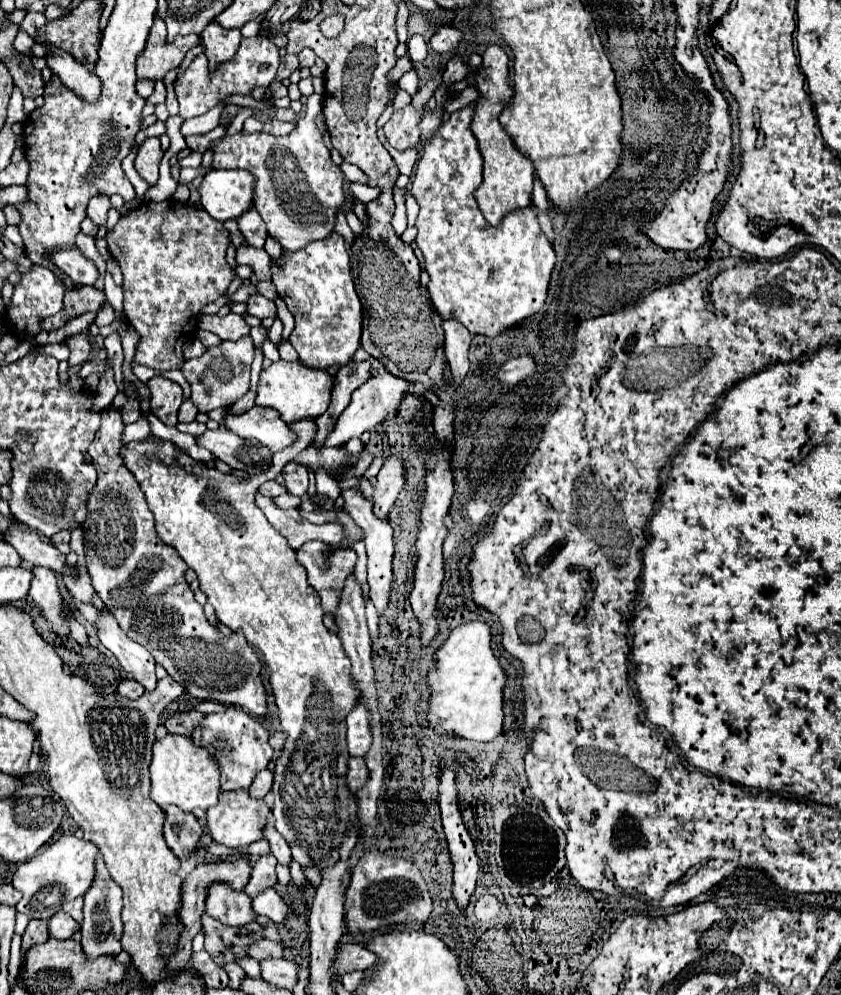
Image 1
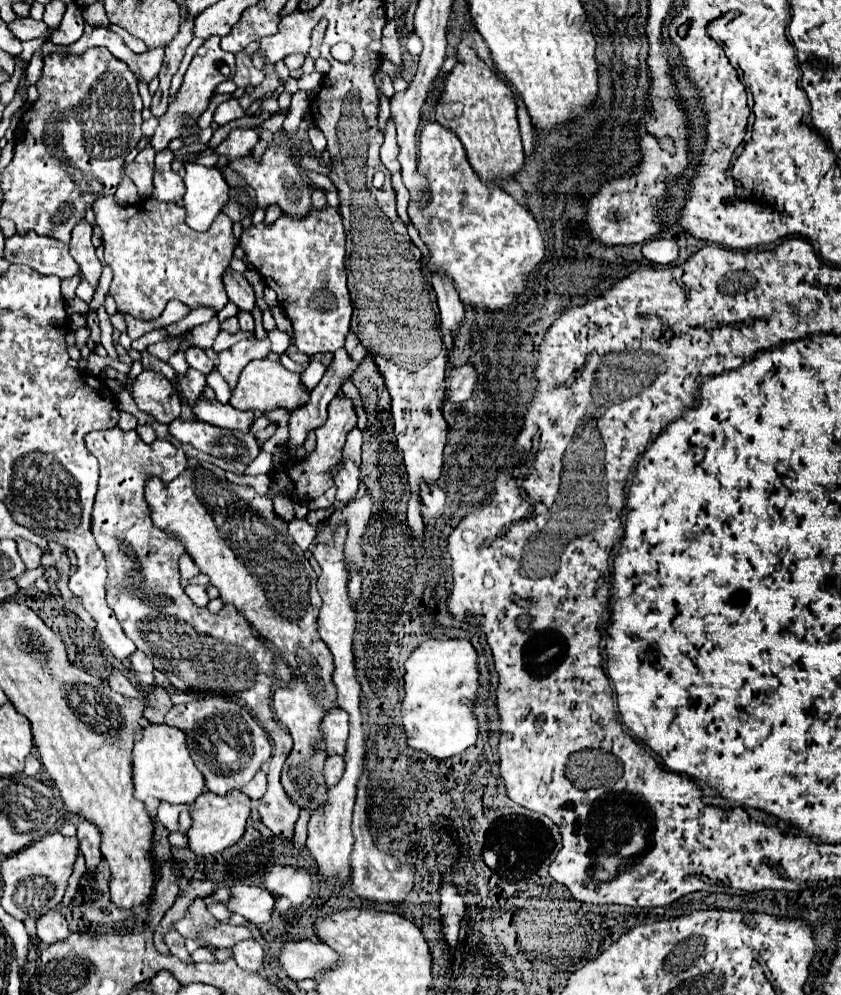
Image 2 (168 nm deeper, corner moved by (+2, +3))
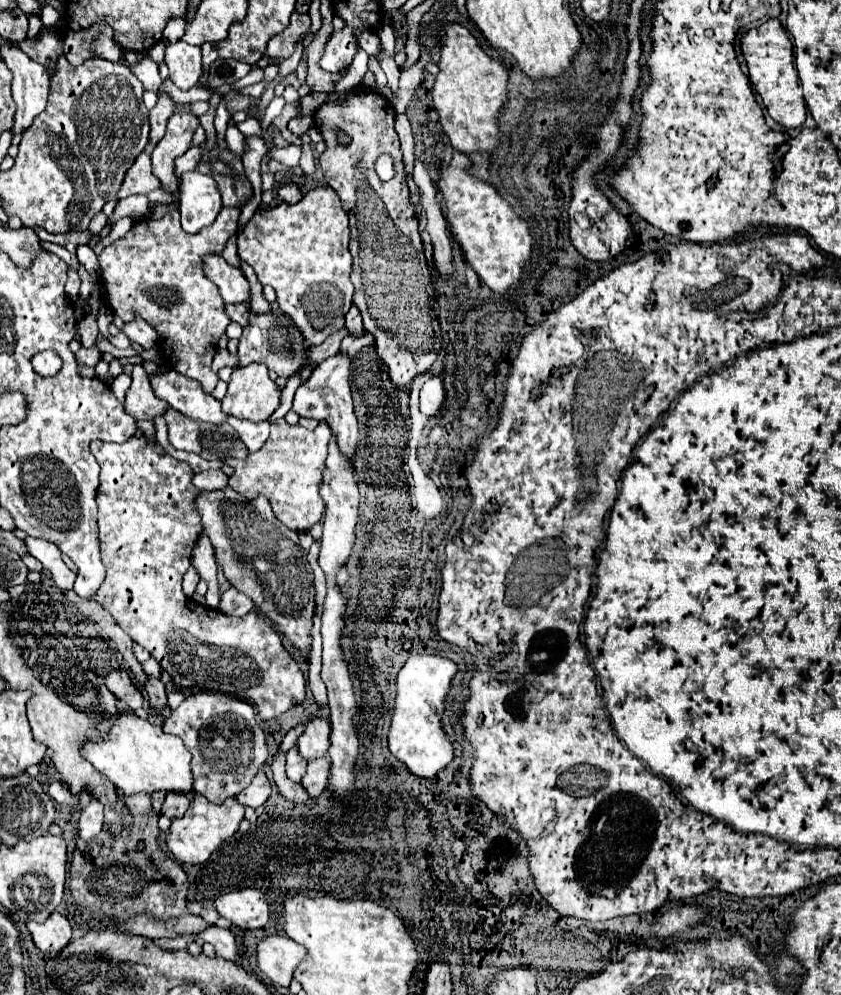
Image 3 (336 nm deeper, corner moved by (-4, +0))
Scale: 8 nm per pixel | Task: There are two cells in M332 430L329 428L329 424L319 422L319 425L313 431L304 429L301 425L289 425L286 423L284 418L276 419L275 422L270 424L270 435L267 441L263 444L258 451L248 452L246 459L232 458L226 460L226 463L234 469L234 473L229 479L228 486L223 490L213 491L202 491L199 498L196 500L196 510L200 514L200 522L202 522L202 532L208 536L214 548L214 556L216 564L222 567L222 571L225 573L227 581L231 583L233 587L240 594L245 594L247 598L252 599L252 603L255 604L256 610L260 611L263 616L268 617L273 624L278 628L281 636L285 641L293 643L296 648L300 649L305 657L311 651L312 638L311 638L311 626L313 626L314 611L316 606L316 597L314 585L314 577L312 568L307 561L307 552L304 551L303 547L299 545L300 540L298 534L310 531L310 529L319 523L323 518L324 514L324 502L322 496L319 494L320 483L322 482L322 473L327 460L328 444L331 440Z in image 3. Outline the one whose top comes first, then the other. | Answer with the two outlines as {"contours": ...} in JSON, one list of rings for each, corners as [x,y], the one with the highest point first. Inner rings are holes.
{"contours":[[[[284,418],[276,419],[270,424],[267,441],[258,451],[248,452],[246,459],[226,460],[234,469],[228,486],[247,500],[266,497],[276,519],[296,534],[310,531],[322,520],[325,510],[319,490],[331,434],[329,424],[324,422],[319,422],[313,431],[308,431],[299,424],[289,425]]],[[[231,486],[219,491],[203,490],[196,500],[196,510],[200,514],[202,532],[210,539],[216,564],[222,567],[227,581],[236,587],[240,594],[245,594],[247,598],[252,599],[256,610],[276,625],[283,639],[293,643],[307,657],[312,646],[310,631],[316,606],[316,587],[312,568],[307,561],[307,552],[299,545],[300,540],[296,531],[291,531],[276,519],[266,497],[260,496],[247,500]]]]}

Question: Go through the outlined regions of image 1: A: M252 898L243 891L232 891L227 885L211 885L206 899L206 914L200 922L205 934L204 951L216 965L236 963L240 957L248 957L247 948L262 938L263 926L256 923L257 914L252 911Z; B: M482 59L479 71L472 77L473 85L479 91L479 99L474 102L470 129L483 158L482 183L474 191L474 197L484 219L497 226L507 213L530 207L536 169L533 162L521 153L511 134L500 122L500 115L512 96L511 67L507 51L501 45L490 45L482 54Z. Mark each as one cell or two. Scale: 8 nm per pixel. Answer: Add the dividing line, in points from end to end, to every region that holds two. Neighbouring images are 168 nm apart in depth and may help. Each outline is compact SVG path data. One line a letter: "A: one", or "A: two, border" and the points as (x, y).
A: two, border (206, 914), (224, 924), (230, 925), (254, 921)
B: one

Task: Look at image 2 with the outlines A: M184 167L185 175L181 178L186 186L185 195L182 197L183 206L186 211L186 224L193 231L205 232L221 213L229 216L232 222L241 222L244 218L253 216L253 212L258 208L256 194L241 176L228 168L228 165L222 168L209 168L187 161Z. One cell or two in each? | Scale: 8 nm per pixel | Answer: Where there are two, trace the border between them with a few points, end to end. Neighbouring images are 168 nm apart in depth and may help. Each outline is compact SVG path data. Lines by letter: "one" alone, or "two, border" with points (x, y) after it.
A: two, border (220, 168), (220, 172), (229, 188), (228, 199), (221, 208), (223, 212)

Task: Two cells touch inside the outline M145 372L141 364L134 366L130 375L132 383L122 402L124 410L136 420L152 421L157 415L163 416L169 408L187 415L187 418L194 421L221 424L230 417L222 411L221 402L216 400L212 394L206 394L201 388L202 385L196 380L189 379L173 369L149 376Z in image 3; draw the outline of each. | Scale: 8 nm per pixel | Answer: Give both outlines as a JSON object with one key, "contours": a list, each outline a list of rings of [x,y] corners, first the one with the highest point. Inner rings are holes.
{"contours":[[[[141,364],[134,366],[130,375],[132,383],[122,404],[124,410],[136,420],[152,421],[157,415],[163,416],[170,405],[155,395],[145,372]]],[[[173,369],[148,377],[155,395],[166,401],[170,408],[187,415],[187,418],[221,424],[230,417],[222,411],[221,402],[212,394],[206,394],[201,388],[202,385],[194,379],[189,379]]]]}

